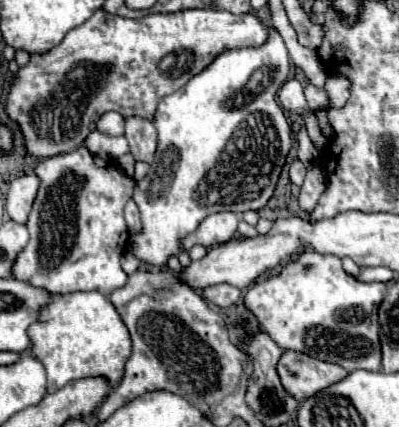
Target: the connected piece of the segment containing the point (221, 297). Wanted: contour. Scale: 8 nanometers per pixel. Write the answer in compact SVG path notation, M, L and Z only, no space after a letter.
M216 284L216 286L204 288L202 296L204 296L204 300L210 300L220 308L228 308L228 306L236 304L236 300L240 298L240 290L230 284Z

